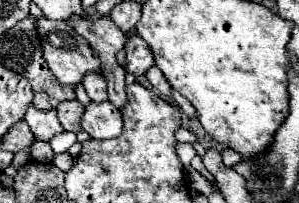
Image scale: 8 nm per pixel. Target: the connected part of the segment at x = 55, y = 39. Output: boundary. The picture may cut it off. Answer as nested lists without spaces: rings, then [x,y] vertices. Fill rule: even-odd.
[[[41,18],[37,22],[37,30],[43,42],[43,56],[45,62],[49,64],[51,72],[57,76],[57,80],[61,80],[61,84],[81,84],[83,76],[87,72],[101,72],[101,60],[99,56],[93,52],[93,48],[89,46],[89,42],[79,36],[69,24],[59,22],[59,20],[47,20]]]

